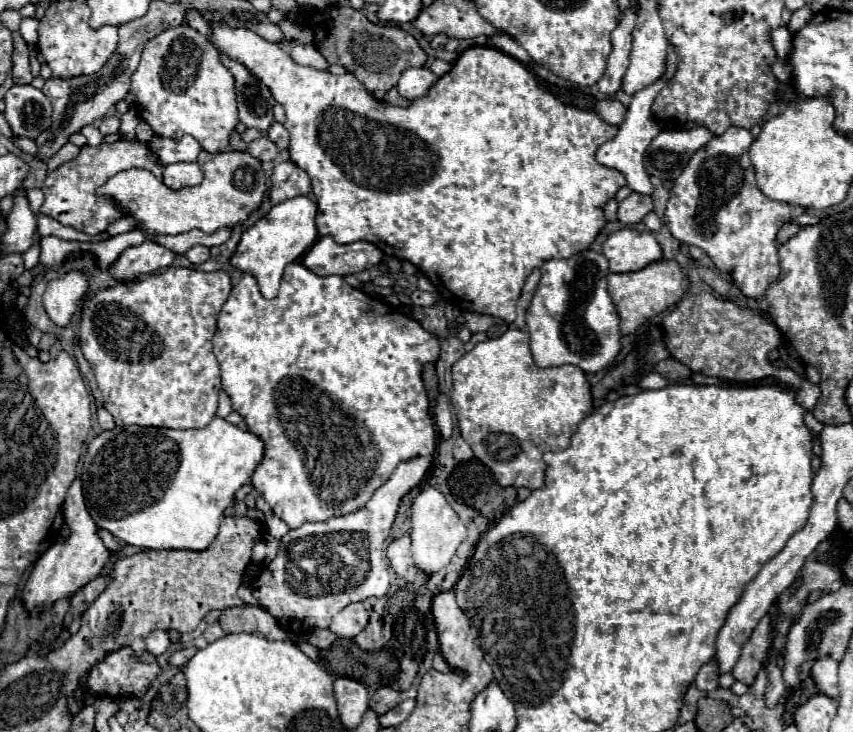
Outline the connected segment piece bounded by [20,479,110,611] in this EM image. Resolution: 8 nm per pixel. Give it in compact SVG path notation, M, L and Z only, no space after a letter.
M76 479L68 489L68 495L64 501L64 521L70 527L70 537L64 543L56 543L54 547L50 547L36 561L36 565L30 573L30 579L20 595L24 601L24 607L28 611L42 611L42 609L48 609L54 601L58 601L62 597L72 597L80 587L84 587L86 583L96 579L110 559L110 551L104 547L104 543L100 539L98 527L96 527L94 519L88 515L80 479Z

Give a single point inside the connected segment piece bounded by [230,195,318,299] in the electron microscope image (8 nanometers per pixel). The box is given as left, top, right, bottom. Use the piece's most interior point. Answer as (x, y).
(288, 230)

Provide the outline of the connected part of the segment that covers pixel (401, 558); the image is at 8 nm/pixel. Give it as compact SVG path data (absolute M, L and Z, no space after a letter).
M408 535L394 539L388 545L388 559L390 559L390 565L396 571L396 575L400 575L406 581L410 581L412 585L416 585L416 591L424 591L424 583L426 583L428 575L416 569L412 555L410 555L410 537Z

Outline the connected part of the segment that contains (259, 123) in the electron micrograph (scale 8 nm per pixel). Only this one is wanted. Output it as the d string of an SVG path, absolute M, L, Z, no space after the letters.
M220 55L220 61L232 71L236 79L240 121L246 127L256 127L260 131L266 131L274 121L272 109L276 105L268 87L264 87L244 65L228 59L226 55Z

